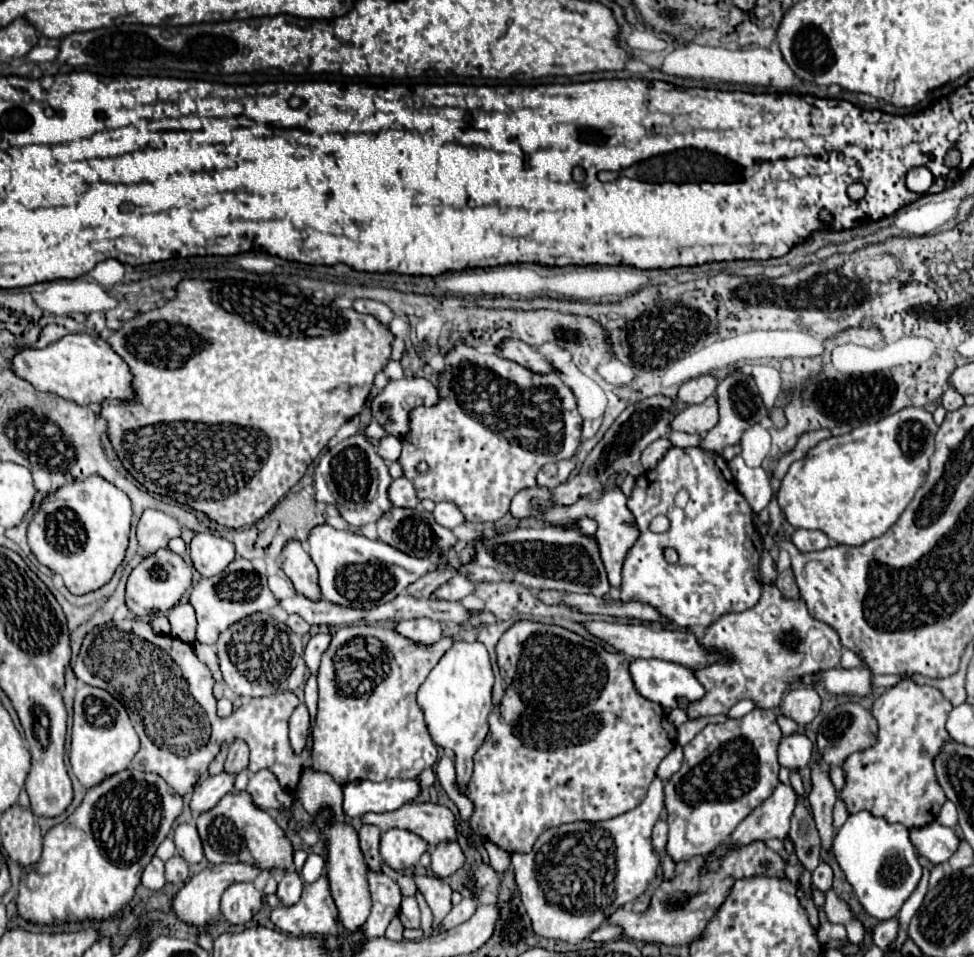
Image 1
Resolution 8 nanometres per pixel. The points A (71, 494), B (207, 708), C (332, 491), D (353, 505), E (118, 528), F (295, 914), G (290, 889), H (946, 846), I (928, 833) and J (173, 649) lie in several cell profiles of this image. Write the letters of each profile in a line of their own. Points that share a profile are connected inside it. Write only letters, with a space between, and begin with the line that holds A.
A E
B J
C D
F
G
H I

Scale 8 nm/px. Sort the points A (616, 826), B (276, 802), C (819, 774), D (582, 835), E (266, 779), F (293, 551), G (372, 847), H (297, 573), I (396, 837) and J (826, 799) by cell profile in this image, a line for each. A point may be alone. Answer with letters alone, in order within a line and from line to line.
A D
B E
C J
F H
G
I

